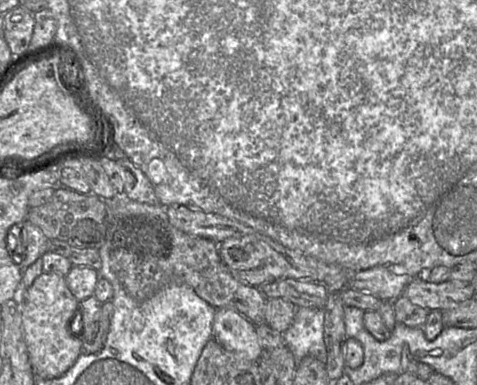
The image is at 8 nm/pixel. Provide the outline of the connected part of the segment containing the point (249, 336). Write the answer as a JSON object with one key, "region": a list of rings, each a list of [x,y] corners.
{"region":[[[216,308],[213,338],[226,350],[257,362],[262,353],[255,324],[230,308]]]}

